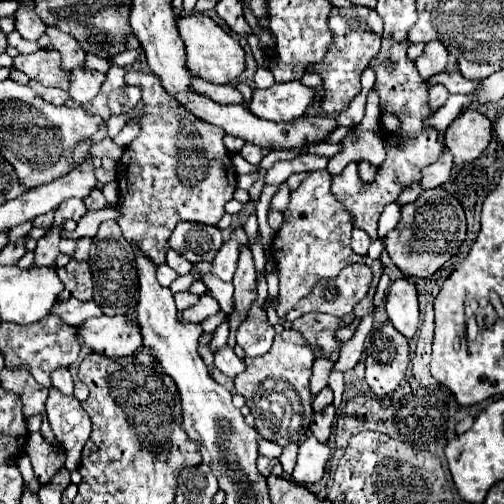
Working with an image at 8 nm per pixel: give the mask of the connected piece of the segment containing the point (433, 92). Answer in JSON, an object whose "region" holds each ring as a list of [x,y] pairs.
{"region":[[[436,86],[436,88],[430,88],[428,90],[428,106],[432,108],[432,112],[438,110],[440,106],[444,106],[446,100],[448,100],[448,90],[446,88]]]}

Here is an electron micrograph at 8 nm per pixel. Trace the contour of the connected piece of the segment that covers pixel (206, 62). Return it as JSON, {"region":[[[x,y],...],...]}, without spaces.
{"region":[[[192,12],[192,14],[180,16],[178,30],[186,44],[188,68],[194,76],[208,80],[212,84],[236,84],[238,82],[238,76],[244,72],[244,50],[210,16],[202,14],[202,12]]]}

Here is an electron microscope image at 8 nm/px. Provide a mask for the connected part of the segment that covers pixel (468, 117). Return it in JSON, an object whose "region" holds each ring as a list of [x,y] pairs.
{"region":[[[466,110],[446,130],[446,148],[454,156],[454,164],[466,164],[484,154],[492,138],[492,122],[476,112]]]}

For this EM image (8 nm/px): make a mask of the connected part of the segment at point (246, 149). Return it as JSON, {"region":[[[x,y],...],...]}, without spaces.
{"region":[[[244,144],[244,146],[242,146],[242,150],[240,150],[240,156],[242,156],[246,162],[250,162],[250,164],[258,166],[266,152],[268,152],[268,150],[264,150],[264,148],[256,148],[254,144]]]}

